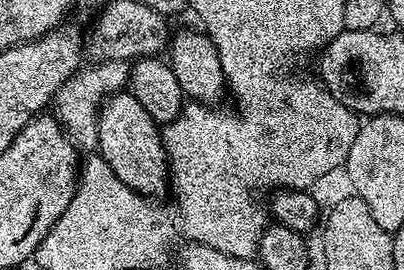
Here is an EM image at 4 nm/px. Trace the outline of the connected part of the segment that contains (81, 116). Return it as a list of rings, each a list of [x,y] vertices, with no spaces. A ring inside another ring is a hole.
[[[102,61],[92,63],[92,66],[81,67],[77,69],[75,75],[70,79],[66,79],[66,83],[62,83],[62,87],[56,92],[54,98],[54,116],[64,129],[65,135],[71,141],[72,146],[84,155],[92,155],[97,152],[96,148],[96,118],[98,110],[104,103],[115,93],[121,92],[129,84],[130,81],[130,65],[126,61]]]

